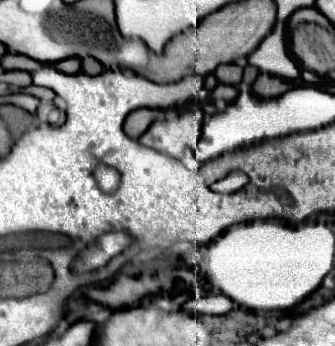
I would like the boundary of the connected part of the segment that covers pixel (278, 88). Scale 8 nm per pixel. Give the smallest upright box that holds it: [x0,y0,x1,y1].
[253,73,293,99]

